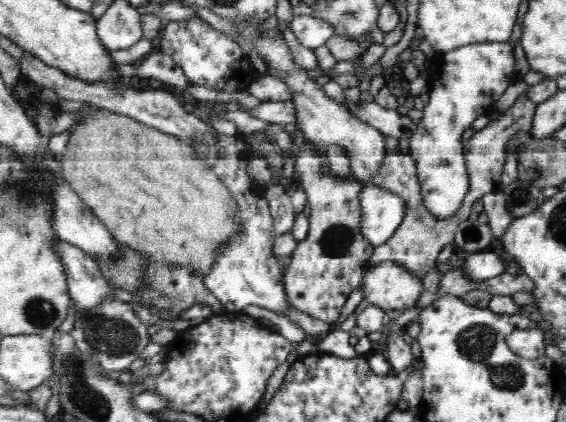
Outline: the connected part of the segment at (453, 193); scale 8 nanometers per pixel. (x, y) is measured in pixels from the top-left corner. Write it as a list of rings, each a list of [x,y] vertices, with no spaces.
[[[504,42],[468,44],[439,56],[434,69],[433,87],[430,92],[430,109],[426,111],[422,133],[412,137],[409,144],[409,154],[417,161],[417,175],[421,185],[422,203],[433,216],[444,218],[454,216],[468,192],[469,178],[465,165],[462,134],[471,128],[478,117],[495,108],[495,102],[510,86],[510,78],[514,74],[515,52],[512,46]]]

